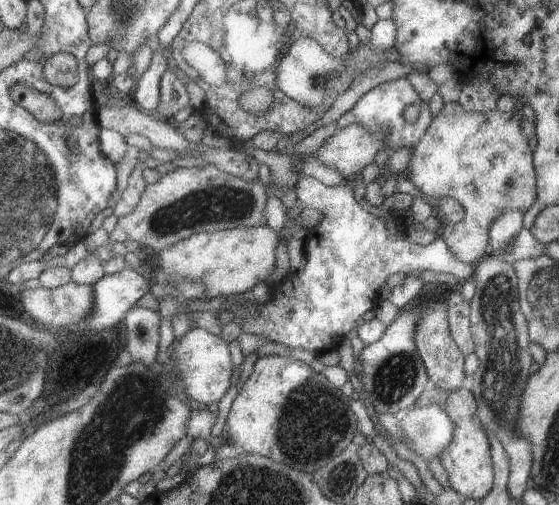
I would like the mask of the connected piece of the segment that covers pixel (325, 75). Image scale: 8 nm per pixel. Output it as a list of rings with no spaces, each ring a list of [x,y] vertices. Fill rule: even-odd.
[[[390,18],[378,19],[370,30],[367,46],[360,46],[352,55],[348,52],[343,59],[336,59],[326,53],[318,42],[311,37],[301,37],[289,45],[286,53],[278,60],[275,73],[275,86],[300,105],[319,112],[323,105],[328,108],[334,98],[344,91],[352,81],[354,74],[361,69],[368,69],[385,61],[379,53],[392,47],[396,35],[395,25]]]

